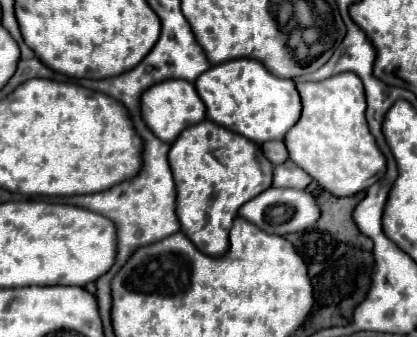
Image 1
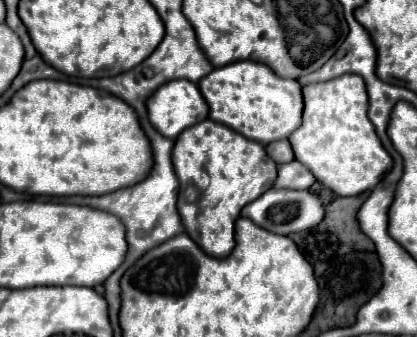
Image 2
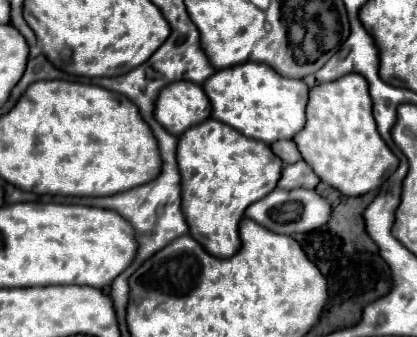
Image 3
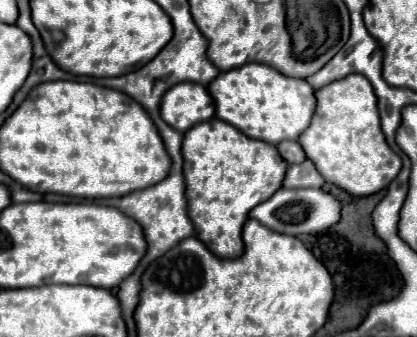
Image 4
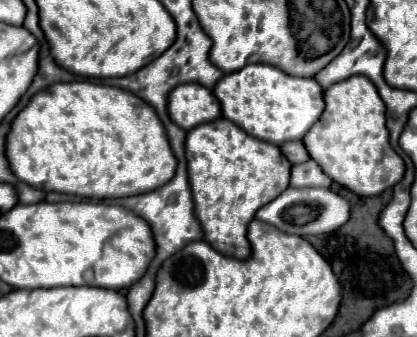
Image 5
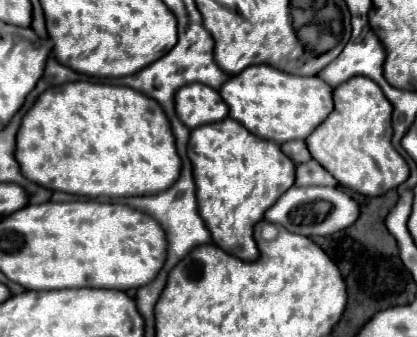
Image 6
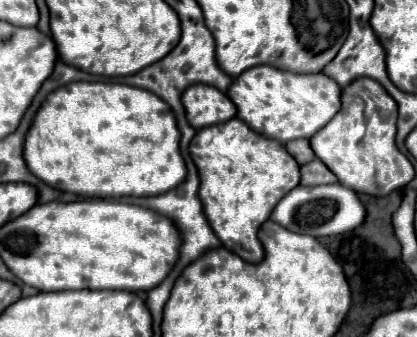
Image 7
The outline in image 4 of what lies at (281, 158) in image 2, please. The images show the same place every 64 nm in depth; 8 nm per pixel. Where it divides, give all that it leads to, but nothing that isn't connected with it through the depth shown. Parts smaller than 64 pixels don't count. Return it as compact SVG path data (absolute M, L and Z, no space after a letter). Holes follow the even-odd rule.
M284 140L278 144L278 152L280 156L288 162L288 164L298 164L306 160L306 154L302 150L302 146L296 140Z

